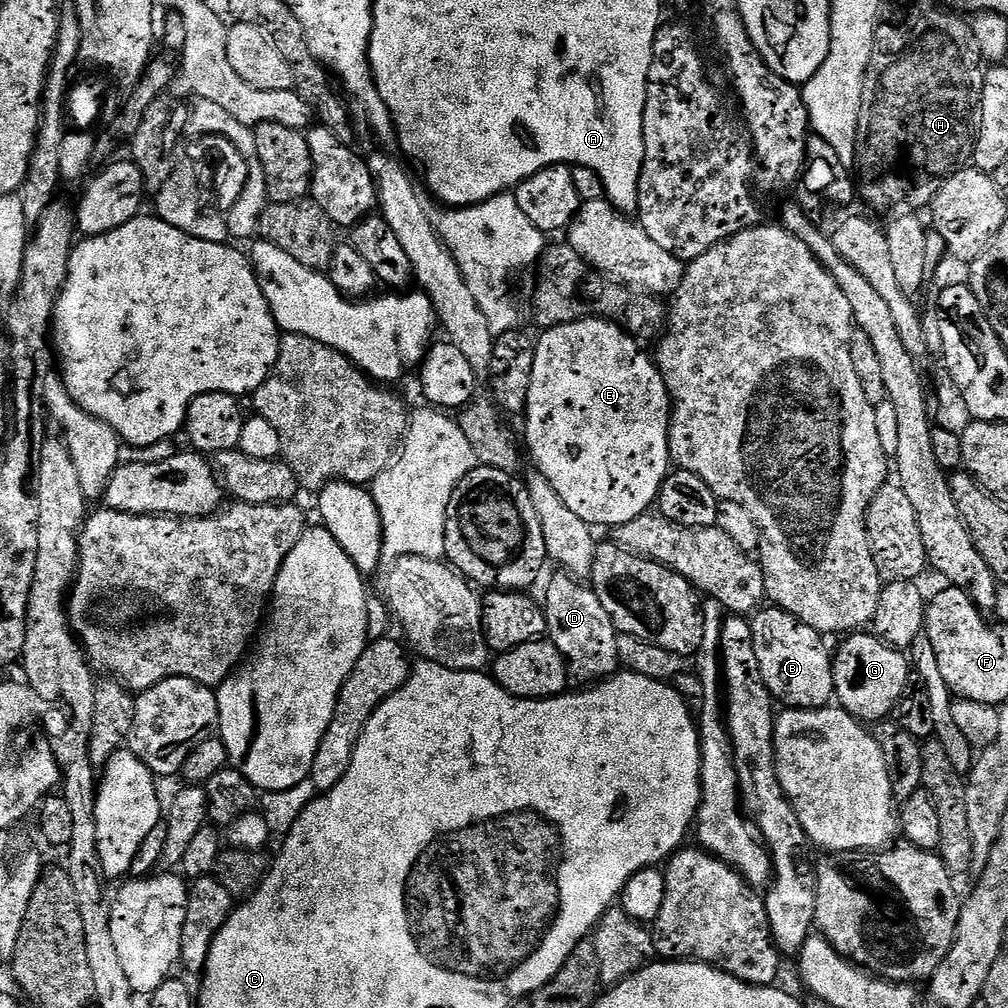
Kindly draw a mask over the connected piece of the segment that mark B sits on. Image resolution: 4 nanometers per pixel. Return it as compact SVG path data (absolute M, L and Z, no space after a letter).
M764 606L751 617L752 633L754 634L754 654L758 654L758 670L762 670L762 682L770 690L773 701L784 703L788 708L827 708L833 703L834 670L832 669L833 653L828 652L825 637L814 626L806 626L794 614L775 606Z

